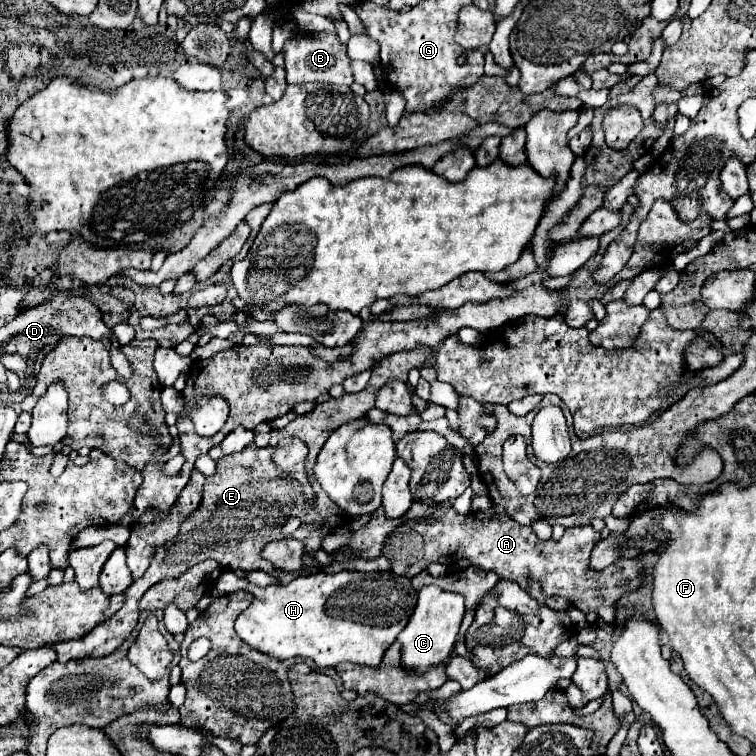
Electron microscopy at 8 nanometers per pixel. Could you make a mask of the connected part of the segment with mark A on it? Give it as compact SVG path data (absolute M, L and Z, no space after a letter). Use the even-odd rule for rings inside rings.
M441 505L441 511L427 523L401 523L401 527L389 535L383 555L391 561L391 571L395 575L409 579L421 573L429 563L439 563L441 555L469 559L471 565L477 565L483 571L495 571L501 579L511 579L525 591L531 583L539 583L543 595L565 597L579 611L597 613L599 619L613 623L615 601L623 591L641 585L641 563L623 559L623 563L613 563L603 571L591 571L589 555L599 539L601 535L593 531L593 527L569 527L559 541L539 541L531 527L517 525L509 515L499 515L494 509L459 515L453 507Z

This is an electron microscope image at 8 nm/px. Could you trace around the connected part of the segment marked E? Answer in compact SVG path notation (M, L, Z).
M255 443L247 445L241 453L233 453L227 457L221 457L217 461L217 473L213 477L207 477L203 501L201 505L181 523L181 529L173 541L167 541L163 547L159 547L153 555L153 561L145 575L137 581L133 581L125 591L125 605L101 627L95 627L89 635L65 643L53 643L49 645L57 653L59 663L67 663L71 659L83 659L83 657L105 657L113 653L135 629L137 625L137 603L143 597L143 593L153 587L155 583L163 579L173 579L181 575L191 565L197 565L205 559L215 559L219 565L227 569L239 569L239 571L255 571L261 569L269 573L271 577L277 577L279 571L273 569L271 563L263 561L259 551L265 543L273 539L283 539L283 525L289 517L301 519L301 527L297 533L293 533L293 539L299 539L303 543L309 543L309 551L319 551L321 541L335 531L343 521L349 521L349 515L343 513L335 503L307 503L303 499L301 483L297 483L291 475L281 471L273 461L273 445L259 449Z

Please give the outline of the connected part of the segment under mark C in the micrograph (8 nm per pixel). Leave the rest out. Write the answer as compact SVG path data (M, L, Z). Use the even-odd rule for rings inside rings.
M433 585L423 587L423 591L419 591L419 601L415 605L415 611L407 627L397 637L397 641L401 643L401 667L411 675L421 677L429 671L429 667L435 667L447 661L457 641L457 631L459 631L463 613L465 613L463 595L449 593Z

